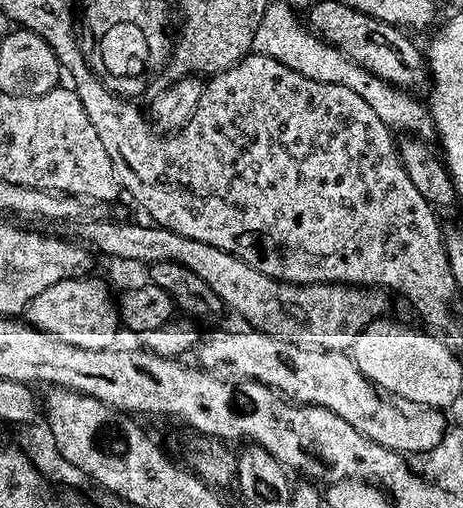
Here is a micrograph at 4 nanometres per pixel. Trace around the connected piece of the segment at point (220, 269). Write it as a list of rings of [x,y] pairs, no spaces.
[[[80,219],[71,226],[71,236],[108,257],[121,257],[124,261],[181,264],[194,271],[194,275],[198,275],[198,279],[202,279],[202,283],[206,283],[214,295],[218,295],[225,310],[233,309],[248,324],[245,326],[310,349],[351,350],[354,339],[361,331],[371,321],[379,321],[387,314],[384,312],[388,309],[389,294],[385,290],[358,285],[291,285],[285,281],[274,281],[270,275],[262,275],[262,271],[250,267],[250,263],[218,247],[210,247],[210,243],[178,235],[155,223],[147,224],[126,225],[114,221]]]

